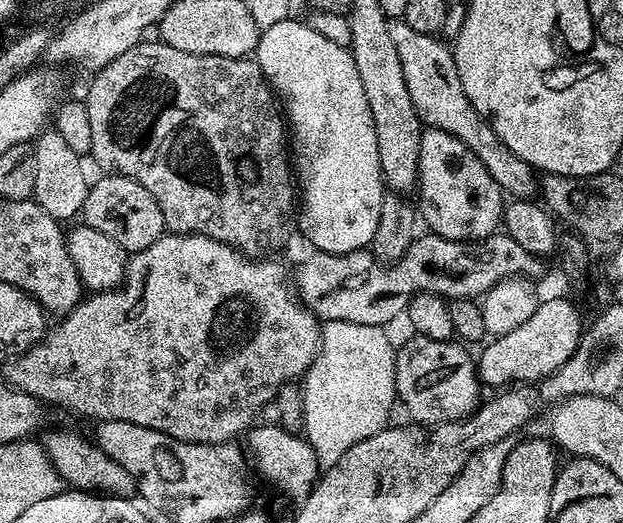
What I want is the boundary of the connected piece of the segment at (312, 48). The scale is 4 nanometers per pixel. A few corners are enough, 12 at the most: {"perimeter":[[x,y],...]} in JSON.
{"perimeter":[[288,19],[253,57],[295,132],[298,228],[367,249],[385,182],[350,48]]}

